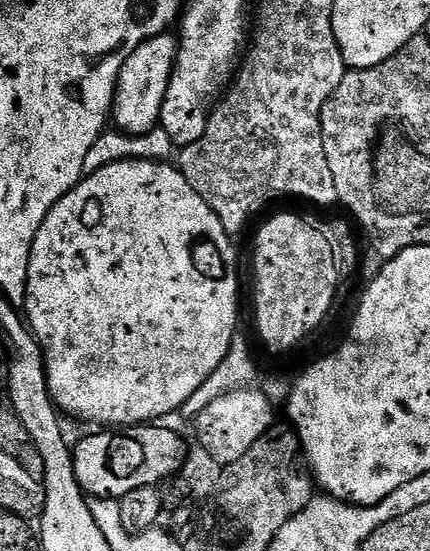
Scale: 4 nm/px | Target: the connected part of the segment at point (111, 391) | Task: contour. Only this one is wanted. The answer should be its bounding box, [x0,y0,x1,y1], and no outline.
[26,159,239,429]

